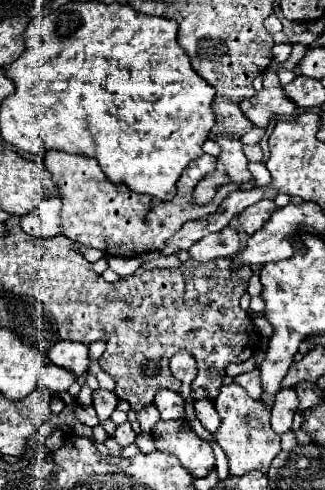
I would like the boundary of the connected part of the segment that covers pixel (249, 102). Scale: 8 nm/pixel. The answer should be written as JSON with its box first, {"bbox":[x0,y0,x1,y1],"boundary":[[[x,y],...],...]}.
{"bbox":[241,71,297,129],"boundary":[[[267,71],[263,75],[263,89],[253,97],[243,99],[241,111],[255,127],[265,129],[271,117],[291,117],[297,113],[297,107],[293,107],[293,103],[285,99],[279,77],[273,71]]]}

